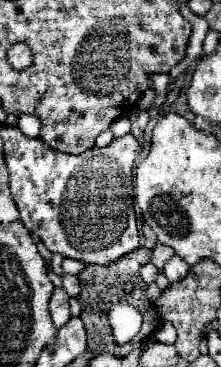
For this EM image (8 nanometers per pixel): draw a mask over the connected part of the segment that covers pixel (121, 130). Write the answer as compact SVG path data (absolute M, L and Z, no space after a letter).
M123 116L123 118L117 118L113 124L111 124L111 132L115 136L125 136L131 132L131 120L129 116Z

